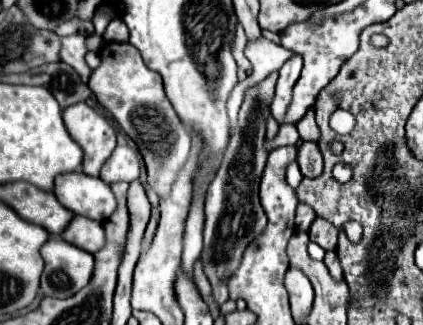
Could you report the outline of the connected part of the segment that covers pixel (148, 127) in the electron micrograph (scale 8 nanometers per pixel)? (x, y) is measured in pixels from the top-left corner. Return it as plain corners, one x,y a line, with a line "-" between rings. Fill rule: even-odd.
116,42
104,44
100,50
100,58
102,64
92,72
88,86
102,108
112,114
120,128
138,146
146,164
148,186
162,200
170,194
172,184
176,182
180,170
190,156
190,132
182,126
178,114
168,104
162,78
142,62
142,56
134,46

